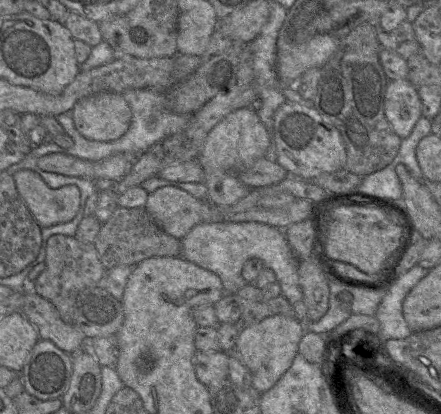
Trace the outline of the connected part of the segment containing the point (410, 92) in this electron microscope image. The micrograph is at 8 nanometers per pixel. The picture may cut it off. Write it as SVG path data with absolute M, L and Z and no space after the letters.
M408 80L389 81L384 113L393 131L403 140L407 138L422 116L418 90Z

